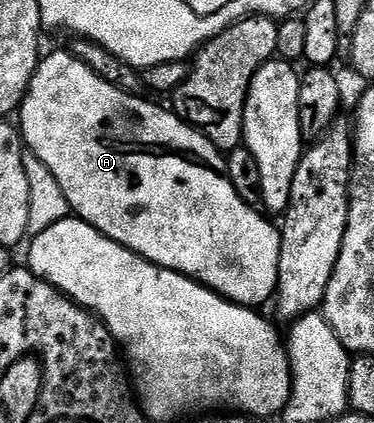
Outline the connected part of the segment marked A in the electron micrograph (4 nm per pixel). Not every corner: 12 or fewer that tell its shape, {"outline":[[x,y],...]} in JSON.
{"outline":[[69,50],[22,96],[71,212],[242,307],[282,232],[223,152]]}

